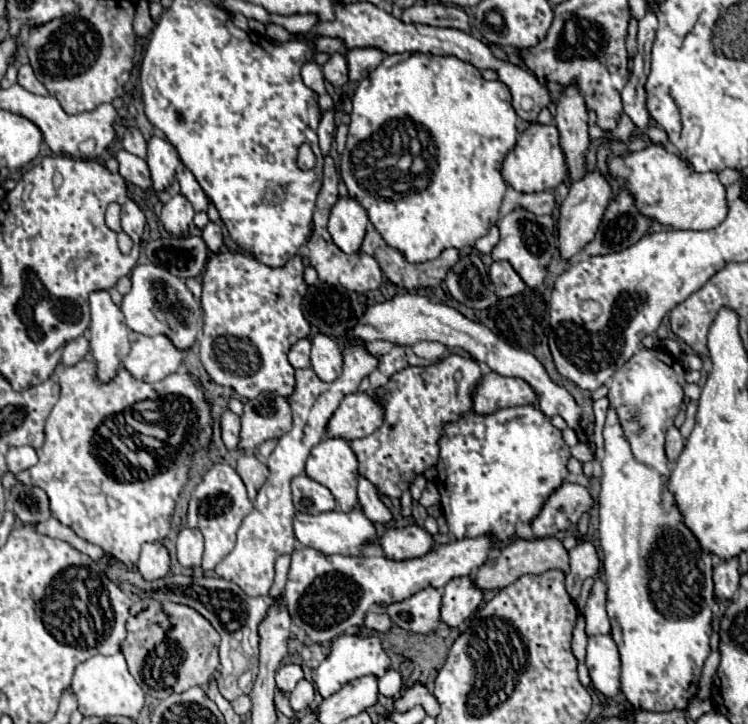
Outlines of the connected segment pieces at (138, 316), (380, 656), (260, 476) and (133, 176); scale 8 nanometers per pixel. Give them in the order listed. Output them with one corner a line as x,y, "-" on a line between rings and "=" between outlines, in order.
153,263
135,265
131,271
131,291
123,297
121,311
125,315
127,325
137,333
147,335
165,335
171,343
187,351
197,341
197,321
199,321
199,303
195,301
193,293
187,289
185,281
169,275
167,271
159,269
=
341,635
335,641
331,641
329,655
321,661
319,667
313,669
311,677
313,677
313,683
319,691
319,695
325,699
325,697
331,697
333,693
337,693
345,683
349,683
357,677
363,677
369,673
381,677
381,675
385,675
385,671
389,667
391,667
391,659
385,653
385,649
381,647
381,641
377,635
=
243,453
237,459
237,473
243,479
249,499
255,501
255,495
259,491
259,487
265,483
265,479
269,477
269,469
251,453
=
119,149
113,157
117,159
119,175
125,181
129,181
129,183
133,183
133,185
137,185
141,189
149,189
151,187
149,167
147,167
147,163
141,157
137,157
137,155
133,155
133,153
125,151
125,149

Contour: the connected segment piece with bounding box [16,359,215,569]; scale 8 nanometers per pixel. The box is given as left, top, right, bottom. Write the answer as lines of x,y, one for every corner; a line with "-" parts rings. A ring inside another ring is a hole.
79,361
73,367
67,365
57,365
55,369
55,379
61,387
61,397
55,403
47,425
45,425
45,443
37,451
39,463
33,465
25,471
16,475
19,482
25,485
35,485
41,487
47,497
49,497
49,507
53,517
71,527
81,539
99,545
107,555
115,557
119,563
125,567
133,569
139,559
139,551
143,543
159,543
167,537
171,529
171,517
175,503
187,483
189,477
189,467
191,467
191,455
199,449
207,449
213,439
213,417
211,417
211,405
207,401
207,391
201,385
201,381
187,373
187,371
177,371
161,379
159,383
145,383
145,381
133,381
125,369
119,369
119,373
103,383
95,375
97,365
93,361
-
143,399
153,399
161,401
165,407
167,415
167,439
161,441
161,445
153,447
155,459
157,459
157,469
153,475
139,473
139,477
133,477
129,465
121,459
121,453
117,449
119,443
119,431
123,429
121,425
121,413
129,407
133,407
137,401

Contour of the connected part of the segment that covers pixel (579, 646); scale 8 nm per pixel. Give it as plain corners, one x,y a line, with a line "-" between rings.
579,615
579,621
577,621
577,627
573,631
573,655
583,661
585,659
585,647
587,647
588,636
585,632
585,621
583,617

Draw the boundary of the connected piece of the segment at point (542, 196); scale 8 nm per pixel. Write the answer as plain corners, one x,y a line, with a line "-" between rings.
551,191
523,193
519,199
519,207
529,209
531,213
537,213
537,215
551,215
551,211
555,207
555,197

